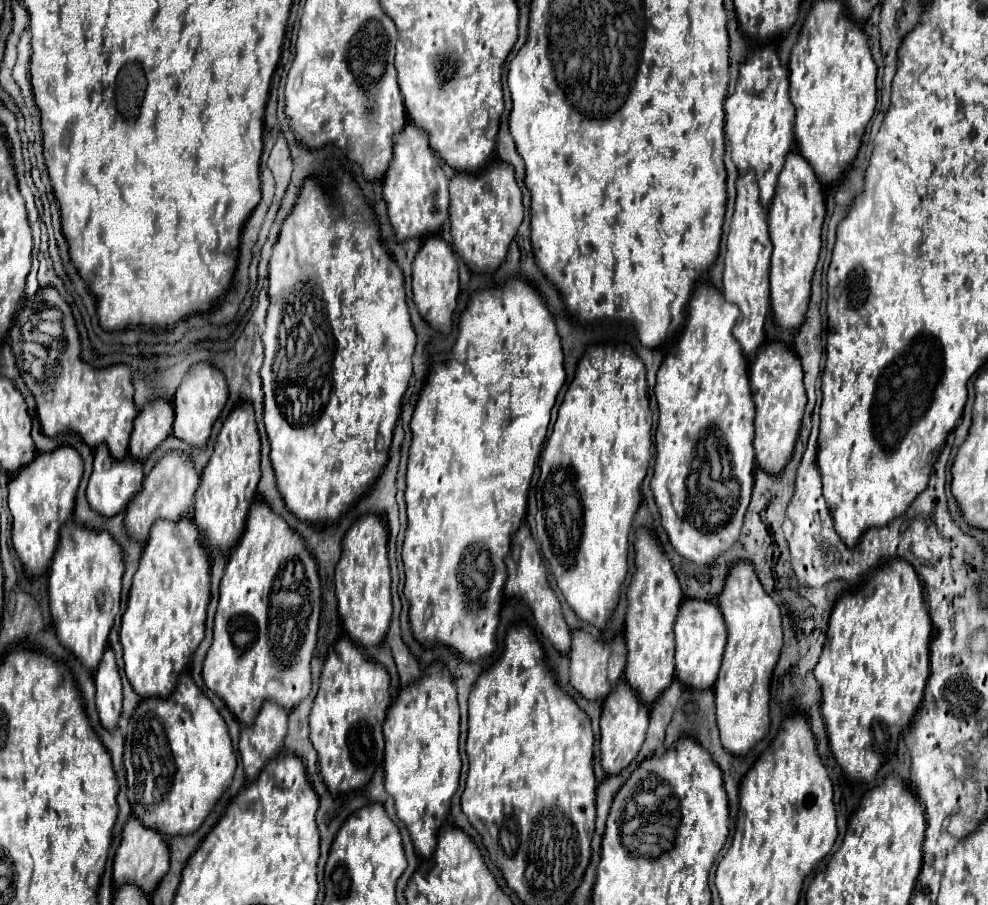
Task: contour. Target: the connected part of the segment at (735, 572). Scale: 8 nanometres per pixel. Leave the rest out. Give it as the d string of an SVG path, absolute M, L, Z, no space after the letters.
M738 562L734 568L730 568L724 590L718 596L718 606L728 626L728 642L718 682L714 684L716 720L724 748L736 756L744 756L768 734L770 726L768 688L782 646L780 608L764 592L752 562Z

